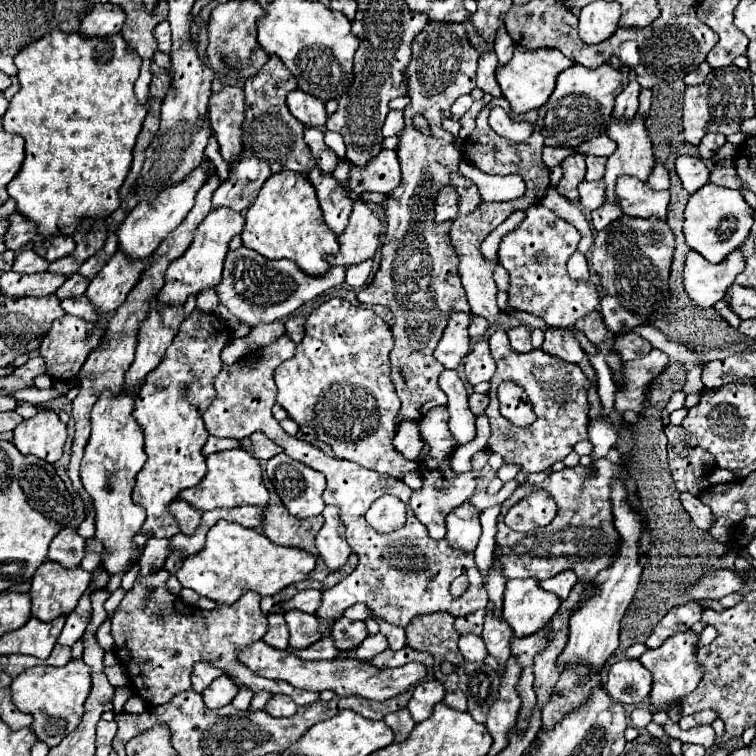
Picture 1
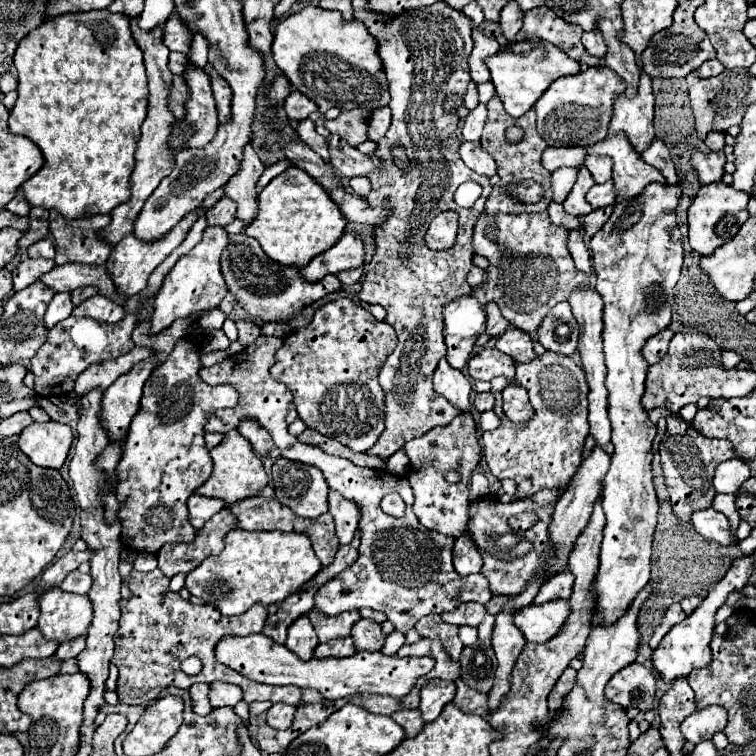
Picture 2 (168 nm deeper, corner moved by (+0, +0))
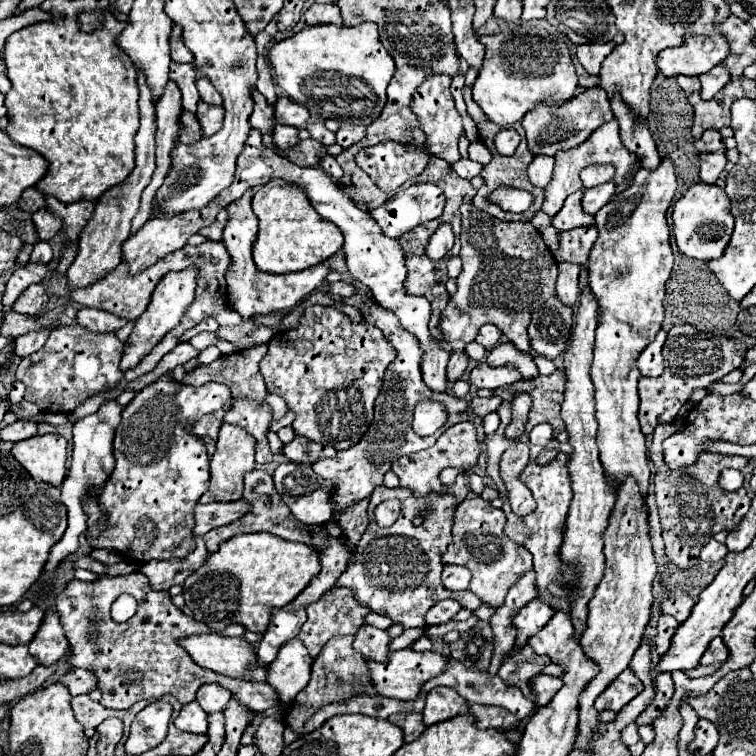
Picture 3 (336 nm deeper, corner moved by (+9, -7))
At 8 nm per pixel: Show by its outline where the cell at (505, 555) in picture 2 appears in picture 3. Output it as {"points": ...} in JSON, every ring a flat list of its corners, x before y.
{"points":[[480,496,464,500,456,508,452,542,442,556,444,564,462,564,472,572,470,590,492,608,502,606,502,600,506,598,510,586,528,570,528,550,516,546,516,542,502,532,504,524,506,524,504,512,490,506,488,500]]}

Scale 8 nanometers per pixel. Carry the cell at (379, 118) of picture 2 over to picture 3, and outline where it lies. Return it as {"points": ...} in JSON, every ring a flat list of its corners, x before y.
{"points":[[344,122,344,128,340,128,340,130,336,132,336,142,338,142,342,148,350,148,352,144,360,142,364,134,366,134,366,126,356,126,356,124]]}

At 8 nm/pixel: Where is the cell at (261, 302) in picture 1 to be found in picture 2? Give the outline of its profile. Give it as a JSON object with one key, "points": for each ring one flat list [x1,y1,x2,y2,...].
{"points":[[245,233,229,235,229,245,221,253,221,273,225,277,229,291,237,297,241,307,263,323,287,321,305,305,311,305,313,301,341,289,341,281,337,275,327,275,323,277,323,281,315,285,303,281,303,277,299,277,297,267,287,267,271,261,259,247,259,243,247,237]]}

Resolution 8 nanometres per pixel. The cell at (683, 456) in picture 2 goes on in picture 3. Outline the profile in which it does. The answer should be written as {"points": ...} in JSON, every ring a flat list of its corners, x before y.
{"points":[[660,424,652,434,650,444,650,460,654,464,656,476,656,502,660,512,660,524,662,524,662,536,666,544,668,558,680,566,680,568,692,568,698,564,700,548,720,530,734,530,736,524,740,524,742,516,750,508,750,498,740,492,726,494,718,488,718,472,724,468,741,470,748,464,748,458,742,456,722,456,722,454,702,454,692,466,672,470,664,462,662,442,674,434,672,424]]}

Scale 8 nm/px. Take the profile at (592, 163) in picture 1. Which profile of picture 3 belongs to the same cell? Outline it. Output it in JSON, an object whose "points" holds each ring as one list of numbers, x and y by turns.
{"points":[[592,164,580,172,580,180,584,188,594,188,604,182,610,182,612,176,614,176,614,166,606,166,606,164]]}

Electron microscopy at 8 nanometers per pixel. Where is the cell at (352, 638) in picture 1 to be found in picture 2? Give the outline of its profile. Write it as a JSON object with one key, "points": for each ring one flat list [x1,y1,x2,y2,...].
{"points":[[359,619,355,623,355,629,351,631,351,637,355,641,357,651,381,651,387,635,381,631,379,623,371,619]]}

